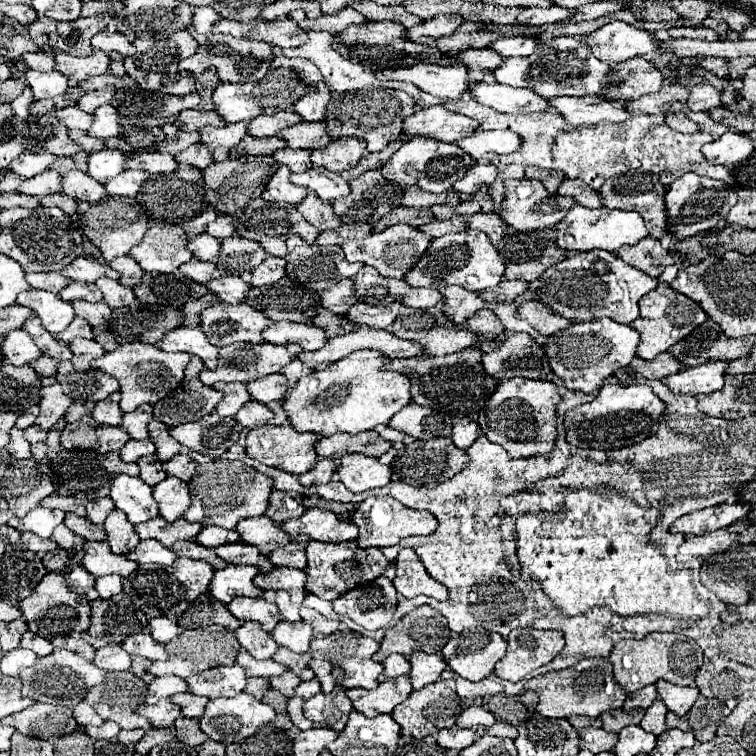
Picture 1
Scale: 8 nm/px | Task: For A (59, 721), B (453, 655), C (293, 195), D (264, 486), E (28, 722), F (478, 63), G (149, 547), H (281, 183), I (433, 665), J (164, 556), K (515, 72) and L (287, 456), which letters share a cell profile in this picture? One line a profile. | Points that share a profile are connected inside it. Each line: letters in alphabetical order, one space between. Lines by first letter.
A E
B
C H
D
F
G J
I
K
L

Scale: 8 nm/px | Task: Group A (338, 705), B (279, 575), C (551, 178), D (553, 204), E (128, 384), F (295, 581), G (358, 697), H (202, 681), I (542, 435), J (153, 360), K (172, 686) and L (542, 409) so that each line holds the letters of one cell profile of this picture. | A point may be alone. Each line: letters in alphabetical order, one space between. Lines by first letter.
A
B F
C
D
E J
G
H
I L
K

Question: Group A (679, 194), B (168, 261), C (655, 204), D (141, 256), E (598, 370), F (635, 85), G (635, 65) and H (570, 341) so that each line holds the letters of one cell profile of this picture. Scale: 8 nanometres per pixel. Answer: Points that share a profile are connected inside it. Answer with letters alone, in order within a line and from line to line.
A
B D
C
E H
F G

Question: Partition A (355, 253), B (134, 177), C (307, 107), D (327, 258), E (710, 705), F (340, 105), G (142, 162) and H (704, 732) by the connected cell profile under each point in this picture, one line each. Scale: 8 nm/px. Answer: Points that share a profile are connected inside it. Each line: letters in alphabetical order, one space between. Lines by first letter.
A
B
C
D
E H
F
G

